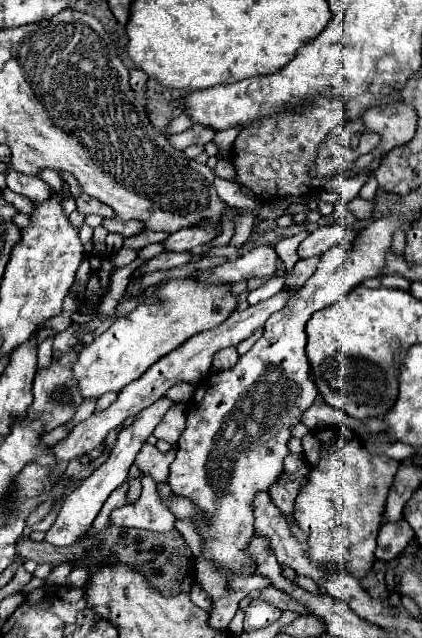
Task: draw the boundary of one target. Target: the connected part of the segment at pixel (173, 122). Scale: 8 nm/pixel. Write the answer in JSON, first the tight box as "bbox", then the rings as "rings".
{"bbox":[162,113,192,135],"rings":[[[178,113],[178,115],[174,115],[174,117],[168,121],[166,131],[162,131],[162,133],[164,133],[164,135],[168,135],[168,133],[174,135],[174,133],[182,133],[182,131],[186,131],[188,127],[192,127],[188,115],[186,115],[186,113]]]}

